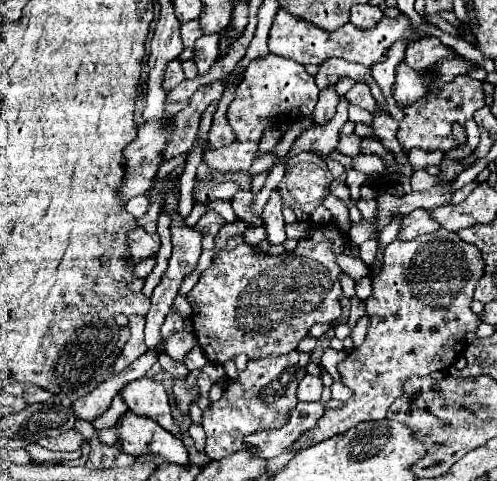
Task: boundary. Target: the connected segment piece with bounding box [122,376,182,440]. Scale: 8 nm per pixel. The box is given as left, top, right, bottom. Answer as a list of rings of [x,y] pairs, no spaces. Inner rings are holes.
[[[148,376],[134,380],[122,390],[122,398],[134,414],[152,418],[162,428],[166,428],[170,434],[178,436],[178,440],[182,440],[182,430],[180,426],[176,426],[174,416],[172,416],[170,398],[166,394],[166,388],[160,382]]]

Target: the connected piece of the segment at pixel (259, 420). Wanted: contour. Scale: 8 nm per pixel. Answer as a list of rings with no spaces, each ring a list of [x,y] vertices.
[[[290,352],[270,358],[248,360],[246,368],[238,372],[238,378],[228,382],[222,398],[210,404],[202,412],[202,426],[206,430],[206,456],[212,460],[222,460],[228,454],[244,448],[244,436],[282,426],[288,418],[288,410],[296,406],[296,386],[306,376],[306,364],[310,360],[310,352]]]

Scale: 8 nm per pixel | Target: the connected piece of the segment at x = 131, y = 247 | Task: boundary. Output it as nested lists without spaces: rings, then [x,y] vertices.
[[[136,226],[130,230],[128,234],[128,256],[126,262],[130,264],[138,264],[146,258],[154,258],[160,250],[160,238],[158,234],[150,234],[146,232],[142,226]]]

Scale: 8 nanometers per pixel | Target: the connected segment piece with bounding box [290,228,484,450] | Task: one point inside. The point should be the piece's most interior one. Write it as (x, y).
(420, 313)

